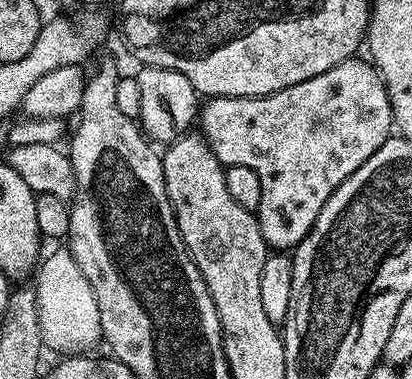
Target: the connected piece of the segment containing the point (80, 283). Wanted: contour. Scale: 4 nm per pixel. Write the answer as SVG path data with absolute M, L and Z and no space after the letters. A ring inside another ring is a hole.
M60 248L51 255L44 257L37 267L39 286L34 287L37 300L39 320L37 329L43 339L42 345L48 351L56 350L59 356L83 356L95 345L100 345L101 312L97 300L93 296L93 288L89 280L77 268L77 260L73 260L70 250ZM51 349L51 350L50 350Z

